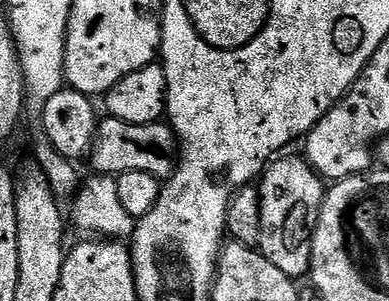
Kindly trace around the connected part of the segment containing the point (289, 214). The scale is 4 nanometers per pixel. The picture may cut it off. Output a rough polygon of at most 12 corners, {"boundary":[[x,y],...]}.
{"boundary":[[272,160],[257,185],[257,248],[304,276],[325,185],[306,160]]}

